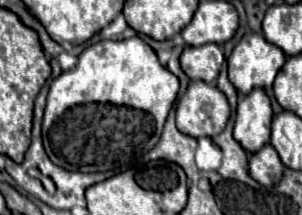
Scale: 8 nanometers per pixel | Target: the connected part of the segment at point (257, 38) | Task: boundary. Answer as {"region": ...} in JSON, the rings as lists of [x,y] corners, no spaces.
{"region":[[[260,33],[244,35],[228,57],[228,77],[240,93],[250,93],[254,87],[270,89],[276,73],[282,69],[286,55],[276,45],[268,43]]]}

